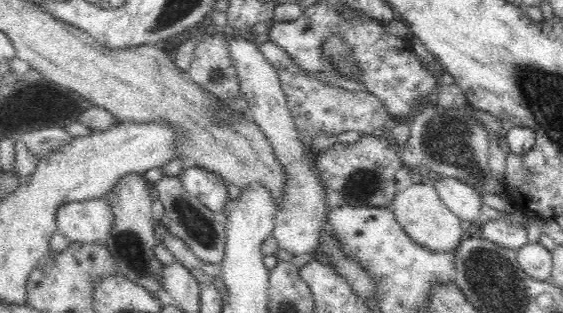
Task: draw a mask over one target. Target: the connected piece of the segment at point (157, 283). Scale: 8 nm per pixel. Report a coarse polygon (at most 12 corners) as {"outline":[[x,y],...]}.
{"outline":[[141,174],[104,198],[113,209],[107,248],[117,271],[164,295],[161,242]]}

